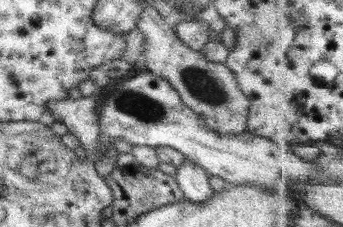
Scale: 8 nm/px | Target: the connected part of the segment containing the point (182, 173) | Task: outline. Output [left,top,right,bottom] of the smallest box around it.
[176,158,215,203]

